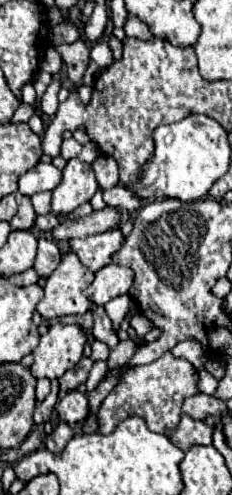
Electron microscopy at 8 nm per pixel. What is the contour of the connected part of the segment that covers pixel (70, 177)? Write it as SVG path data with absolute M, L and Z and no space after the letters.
M70 159L62 173L62 183L52 191L52 211L56 215L66 215L74 211L78 205L90 201L100 189L92 165L80 159Z

